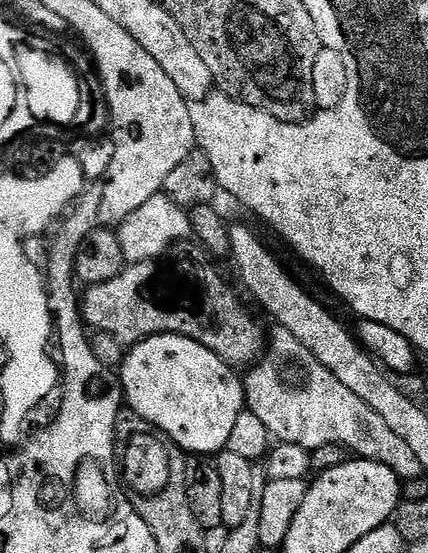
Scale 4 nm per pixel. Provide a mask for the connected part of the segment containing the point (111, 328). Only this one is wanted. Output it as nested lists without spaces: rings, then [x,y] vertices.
[[[181,241],[159,259],[128,263],[118,277],[91,284],[79,300],[81,316],[93,332],[110,333],[125,345],[141,343],[155,335],[181,335],[206,345],[234,369],[251,368],[266,350],[266,331],[244,308],[231,285],[220,279],[215,266],[203,247]]]

